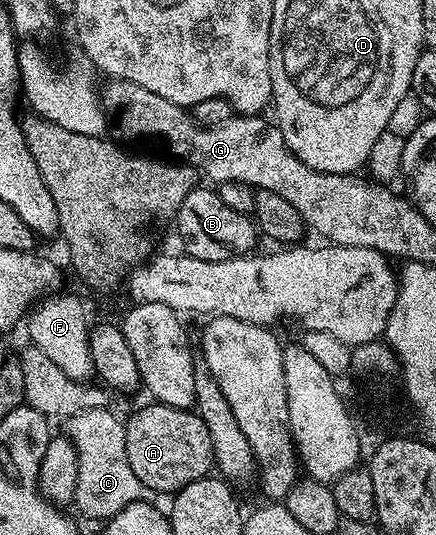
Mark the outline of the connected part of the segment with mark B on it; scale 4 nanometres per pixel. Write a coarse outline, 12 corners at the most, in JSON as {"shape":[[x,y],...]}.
{"shape":[[215,189],[174,215],[183,253],[230,260],[257,249],[258,226]]}

